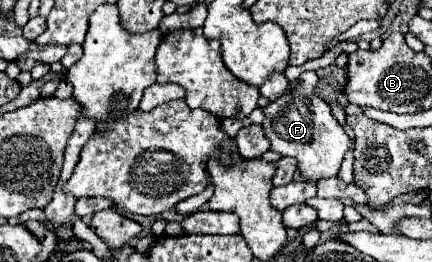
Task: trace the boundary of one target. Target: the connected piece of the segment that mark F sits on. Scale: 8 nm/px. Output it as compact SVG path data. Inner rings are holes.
M305 71L301 75L301 85L277 101L263 107L263 131L271 141L271 149L281 155L295 157L299 161L299 171L307 181L317 181L321 177L335 177L339 173L343 155L349 151L351 141L343 127L331 115L331 107L315 93L319 77L315 71Z

